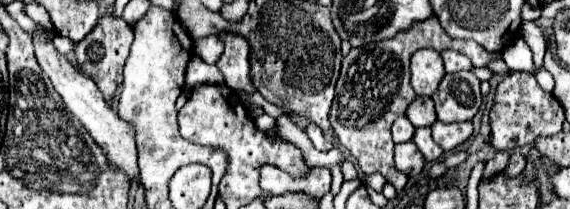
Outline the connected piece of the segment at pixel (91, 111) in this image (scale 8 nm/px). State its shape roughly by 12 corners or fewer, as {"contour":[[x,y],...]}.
{"contour":[[32,34],[40,68],[108,162],[138,176],[134,128],[94,80]]}

